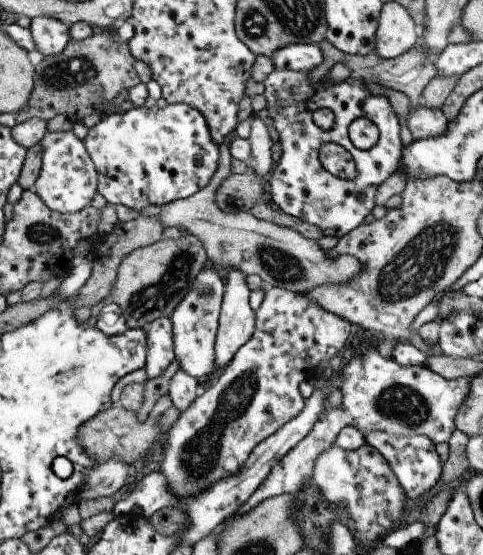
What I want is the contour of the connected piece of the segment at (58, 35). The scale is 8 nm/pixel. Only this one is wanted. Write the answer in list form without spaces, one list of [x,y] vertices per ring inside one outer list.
[[[34,17],[29,30],[36,50],[45,58],[61,54],[71,41],[69,27],[57,18]]]

